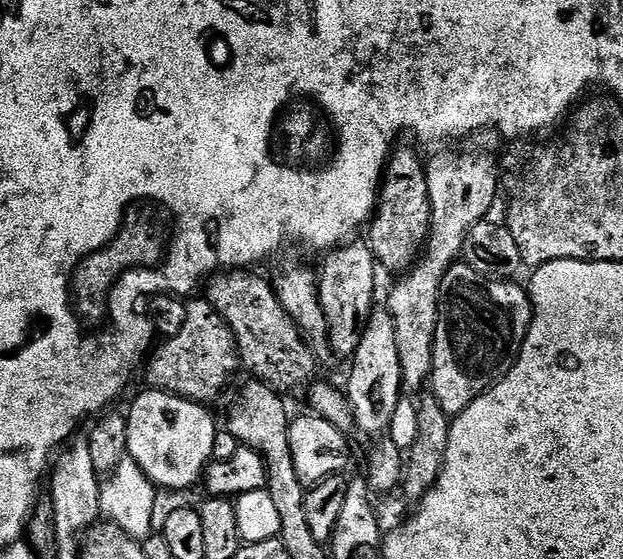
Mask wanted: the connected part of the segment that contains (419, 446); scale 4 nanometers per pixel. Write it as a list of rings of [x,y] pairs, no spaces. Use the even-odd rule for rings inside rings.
[[[431,393],[426,394],[426,399],[418,402],[418,435],[414,445],[407,451],[407,458],[403,463],[403,474],[399,479],[399,492],[401,497],[389,499],[385,504],[380,504],[379,522],[382,528],[392,529],[400,527],[403,520],[416,508],[422,497],[435,485],[439,473],[443,469],[443,461],[447,453],[447,441],[449,440],[450,416],[437,403],[437,399]]]

